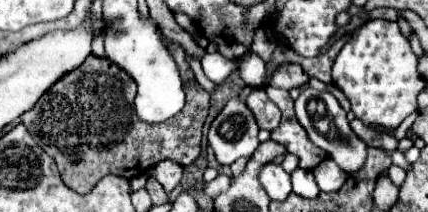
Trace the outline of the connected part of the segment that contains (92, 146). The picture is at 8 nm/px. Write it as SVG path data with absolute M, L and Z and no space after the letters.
M165 43L179 67L183 91L187 95L187 103L175 119L167 119L163 123L143 123L135 115L135 105L131 101L131 93L133 99L137 93L135 81L109 59L99 59L95 55L85 59L83 67L71 71L55 83L31 111L23 113L21 123L41 149L55 159L63 183L75 193L89 193L95 183L109 173L133 179L149 173L149 169L163 159L189 165L199 157L201 129L209 113L209 93L195 81L195 75L185 61L183 47L179 47L179 43Z

